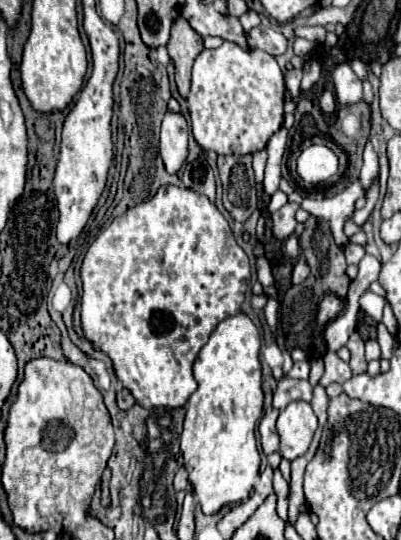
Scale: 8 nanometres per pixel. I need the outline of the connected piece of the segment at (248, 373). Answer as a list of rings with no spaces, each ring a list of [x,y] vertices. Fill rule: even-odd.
[[[237,313],[233,317],[227,317],[225,321],[221,321],[215,331],[211,333],[209,341],[203,345],[195,365],[193,365],[193,373],[195,373],[195,381],[199,383],[197,391],[189,397],[187,401],[187,415],[185,415],[185,425],[183,425],[183,433],[181,433],[181,451],[183,451],[183,459],[185,459],[185,469],[189,471],[189,483],[193,485],[193,491],[197,495],[197,501],[201,505],[201,511],[205,515],[215,515],[219,513],[225,505],[233,505],[233,503],[243,503],[247,501],[253,485],[255,485],[255,479],[259,475],[259,465],[261,465],[261,457],[259,457],[259,451],[257,451],[257,439],[255,439],[255,425],[257,421],[261,419],[261,413],[263,413],[263,389],[261,389],[261,361],[259,361],[259,347],[261,347],[261,335],[259,335],[259,329],[253,325],[253,321],[245,315],[245,313]]]

